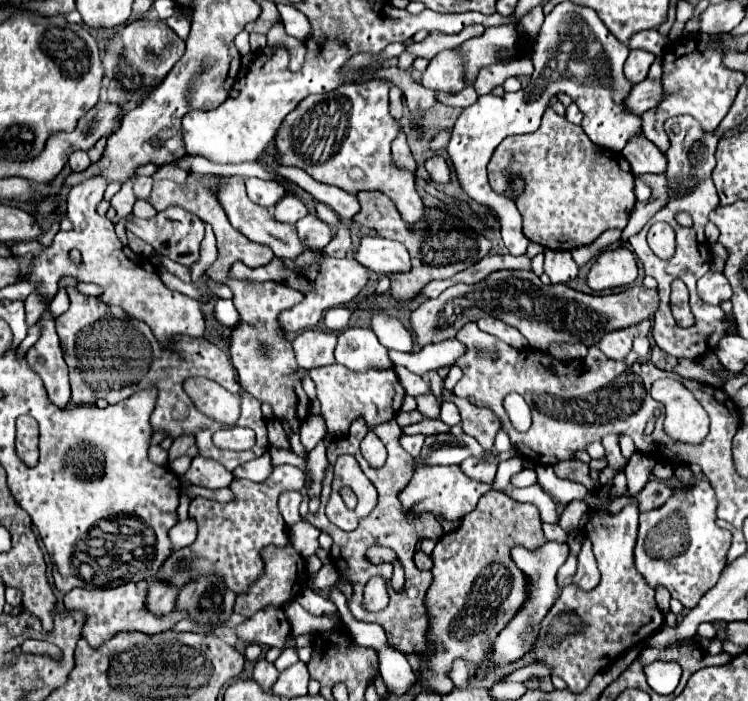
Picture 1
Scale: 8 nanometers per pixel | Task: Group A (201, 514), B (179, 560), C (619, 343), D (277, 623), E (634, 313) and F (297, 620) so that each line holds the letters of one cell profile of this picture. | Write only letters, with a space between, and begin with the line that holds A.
A B
C
D
E
F

